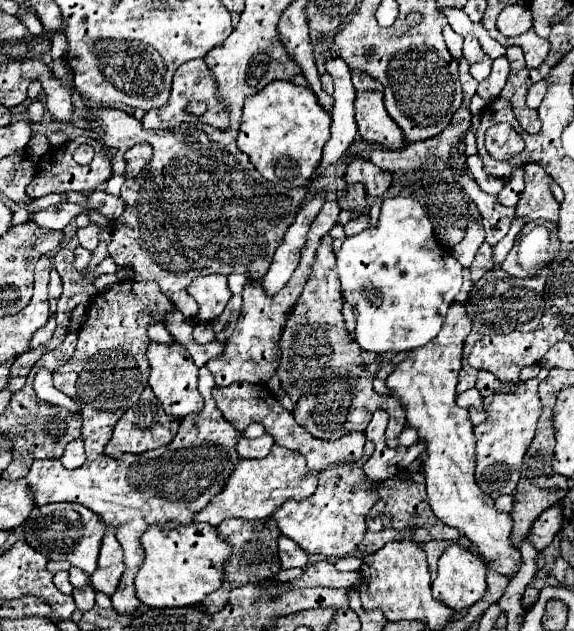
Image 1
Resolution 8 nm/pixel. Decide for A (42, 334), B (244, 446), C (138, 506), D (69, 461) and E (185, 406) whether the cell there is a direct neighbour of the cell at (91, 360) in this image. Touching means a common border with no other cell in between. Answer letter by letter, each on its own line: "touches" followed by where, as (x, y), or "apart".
A: apart
B: apart
C: touches (96, 457)
D: touches (83, 447)
E: touches (148, 362)

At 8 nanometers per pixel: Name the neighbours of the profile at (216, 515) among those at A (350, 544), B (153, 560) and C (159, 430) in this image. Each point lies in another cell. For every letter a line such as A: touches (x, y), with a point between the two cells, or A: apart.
A: touches (299, 499)
B: touches (205, 522)
C: apart

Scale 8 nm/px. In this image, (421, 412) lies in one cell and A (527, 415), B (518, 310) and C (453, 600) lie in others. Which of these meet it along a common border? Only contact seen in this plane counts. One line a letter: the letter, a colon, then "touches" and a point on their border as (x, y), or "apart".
A: touches (475, 466)
B: touches (463, 345)
C: touches (478, 554)

